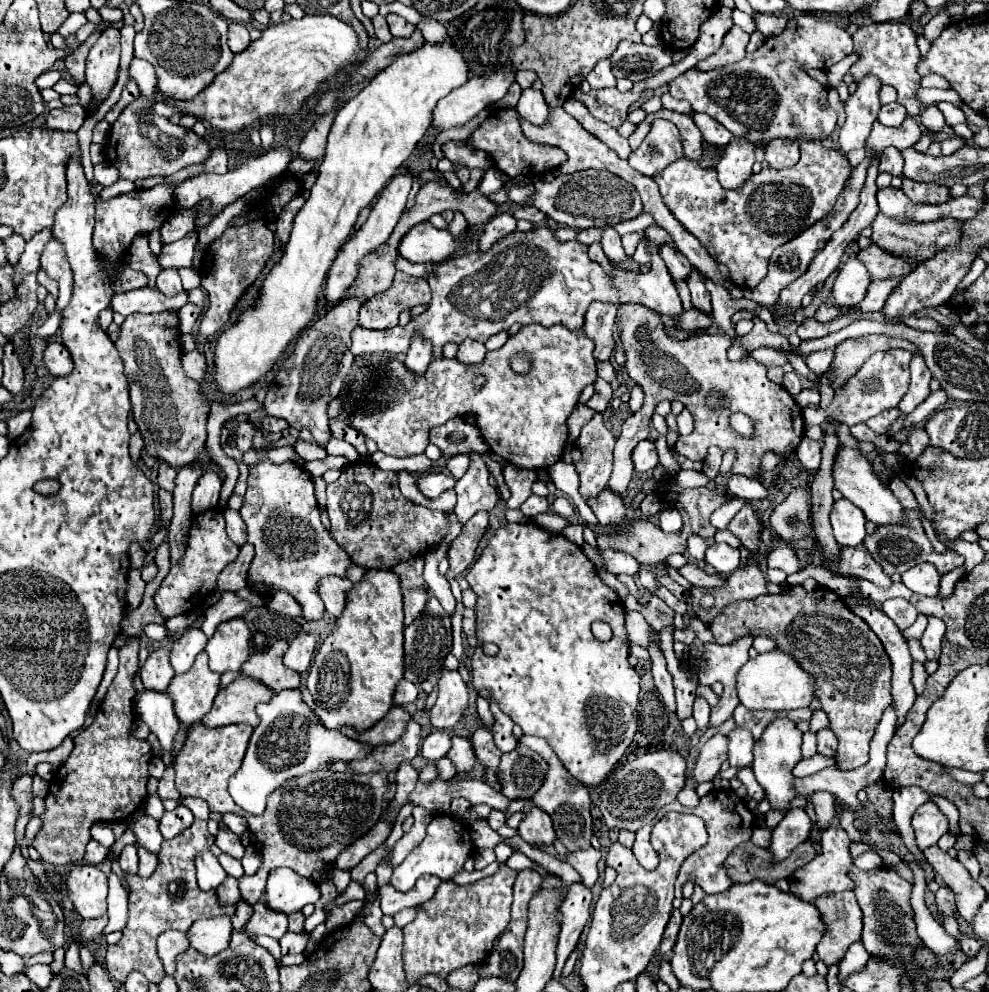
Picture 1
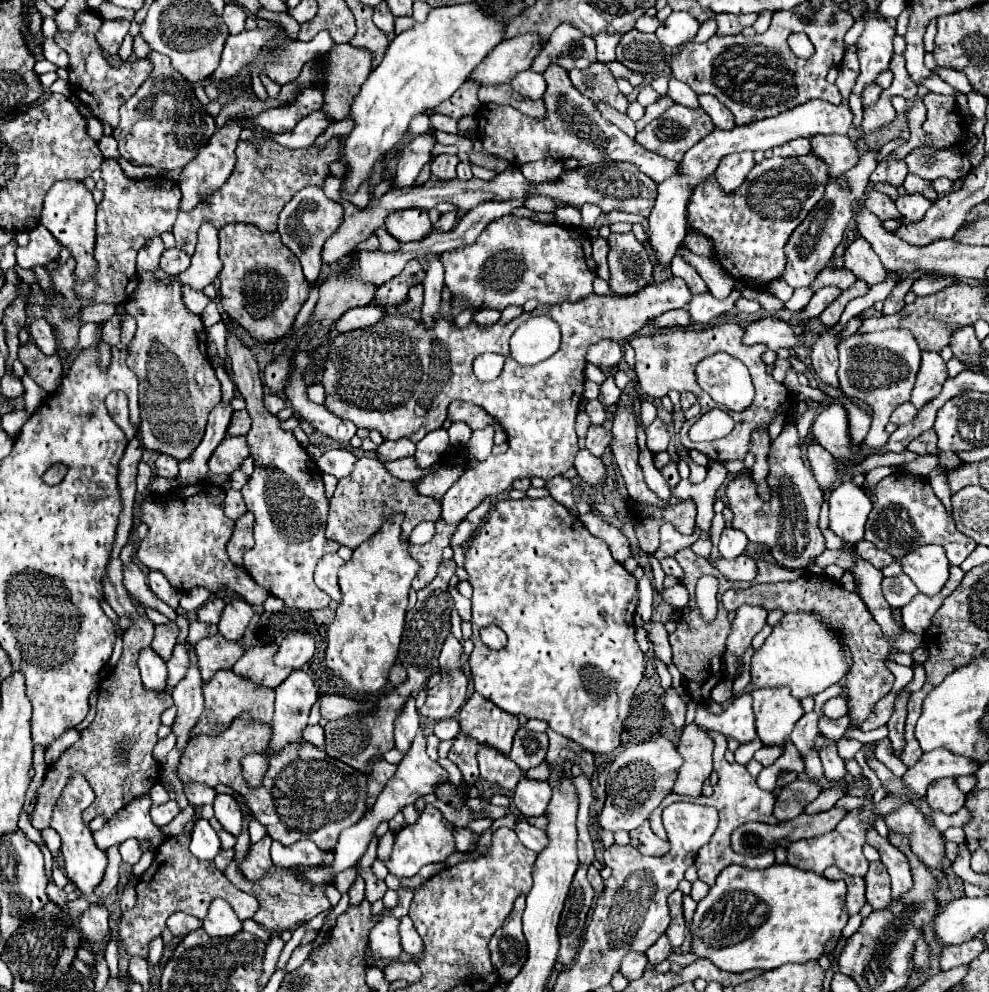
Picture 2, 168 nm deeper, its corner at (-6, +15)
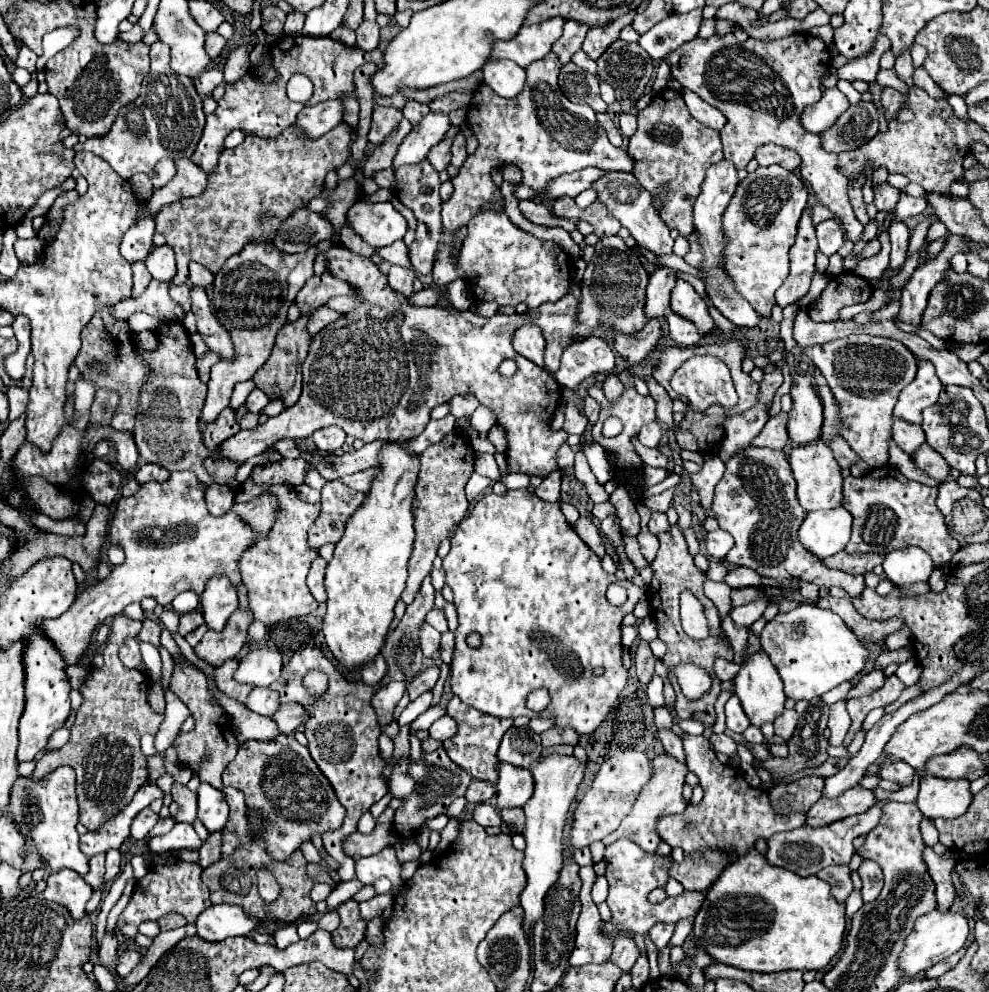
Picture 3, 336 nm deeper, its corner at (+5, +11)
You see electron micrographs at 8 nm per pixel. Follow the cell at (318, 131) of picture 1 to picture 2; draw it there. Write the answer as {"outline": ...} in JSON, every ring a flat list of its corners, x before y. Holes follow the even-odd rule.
{"outline":[[338,44,324,56,324,70,326,92,322,110,330,112,332,120,342,120,350,116,354,96,370,74,370,52]]}

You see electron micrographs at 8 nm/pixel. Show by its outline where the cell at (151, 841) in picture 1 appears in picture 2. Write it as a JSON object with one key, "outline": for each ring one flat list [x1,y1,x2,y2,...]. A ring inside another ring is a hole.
{"outline":[[150,794,134,798,114,818,110,818,102,830,94,832,94,842,100,850,108,850,114,844,122,844,128,838,150,840,152,848,162,844,164,834,150,820]]}

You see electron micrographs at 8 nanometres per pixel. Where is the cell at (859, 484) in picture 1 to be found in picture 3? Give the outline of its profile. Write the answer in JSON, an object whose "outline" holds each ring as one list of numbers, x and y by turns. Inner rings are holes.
{"outline":[[797,374,791,386,793,408,789,412,789,438,795,444,811,444,821,436,823,404,807,376]]}

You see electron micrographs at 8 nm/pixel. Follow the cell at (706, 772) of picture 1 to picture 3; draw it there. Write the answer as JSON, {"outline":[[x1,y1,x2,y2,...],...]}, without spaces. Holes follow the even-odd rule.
{"outline":[[661,754,661,756,655,756,653,758,653,778,643,786,631,814,621,822,621,826,609,834,607,838,603,838,605,844,613,844,615,840,621,840,621,838,627,838,635,844,639,844,645,852,653,854,661,842,661,838,657,836,655,832,655,818,661,816,661,814,679,814,685,810,687,806,687,800,683,798,681,790,683,790,683,784,685,784,685,776,687,776,687,764,685,762,679,762,679,760,673,760,673,756,667,756,667,754]]}

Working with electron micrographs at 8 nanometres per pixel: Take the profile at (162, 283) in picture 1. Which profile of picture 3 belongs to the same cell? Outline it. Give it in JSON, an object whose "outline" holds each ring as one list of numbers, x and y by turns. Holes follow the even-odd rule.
{"outline":[[165,244,165,246,157,246,149,258,145,260,145,266,149,270,149,274,155,278,155,280,161,280,161,282,167,282,175,276,175,254,173,250]]}

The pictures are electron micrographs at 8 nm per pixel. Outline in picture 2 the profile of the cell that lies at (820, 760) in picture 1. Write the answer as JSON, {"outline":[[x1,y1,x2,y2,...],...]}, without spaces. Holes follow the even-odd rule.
{"outline":[[786,740,786,748,784,748,784,754,778,758,778,762,774,762,780,770,794,770,798,774,804,772,804,764,800,760,800,754,792,748,792,742]]}

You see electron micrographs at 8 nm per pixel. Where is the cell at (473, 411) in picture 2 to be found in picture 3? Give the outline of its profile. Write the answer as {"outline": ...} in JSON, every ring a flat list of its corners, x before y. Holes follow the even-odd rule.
{"outline":[[463,394,463,396,455,396,451,402,449,402,449,408,451,408,451,414,455,418,463,418,463,416,471,416,471,412,475,412,475,408,479,406,479,400,471,394]]}

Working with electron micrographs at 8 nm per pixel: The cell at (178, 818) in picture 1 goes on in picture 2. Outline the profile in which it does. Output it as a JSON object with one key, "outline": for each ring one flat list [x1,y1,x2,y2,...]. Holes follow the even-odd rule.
{"outline":[[168,800,166,804,162,804,162,806,152,806,150,808,150,816,152,816,152,822,158,826,158,828,162,828,162,826,166,826,168,822,172,822,174,820,174,816,178,814,180,810,178,810,178,804,176,804,176,800]]}

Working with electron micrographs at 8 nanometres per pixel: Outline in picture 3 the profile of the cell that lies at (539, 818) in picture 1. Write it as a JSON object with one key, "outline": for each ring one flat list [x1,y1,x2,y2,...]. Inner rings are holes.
{"outline":[[499,764,497,778,497,808,523,808,533,792,531,770,523,770,511,764]]}

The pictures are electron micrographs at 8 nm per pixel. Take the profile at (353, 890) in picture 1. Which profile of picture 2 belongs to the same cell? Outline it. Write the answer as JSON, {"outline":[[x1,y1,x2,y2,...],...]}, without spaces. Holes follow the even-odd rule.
{"outline":[[311,942,309,944,299,945,291,955,289,961,286,964,285,970,286,974,289,974,296,970,298,967,302,965,302,963,306,960,306,958,309,956,310,952,314,949,314,943]]}

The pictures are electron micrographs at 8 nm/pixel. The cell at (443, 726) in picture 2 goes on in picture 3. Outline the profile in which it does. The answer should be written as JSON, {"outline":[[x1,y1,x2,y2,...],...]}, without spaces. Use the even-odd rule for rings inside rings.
{"outline":[[443,716,443,718,439,718,431,728,429,728,429,736,433,738,433,740,447,740,447,738,451,738,453,734,457,732,457,722,451,718,451,716]]}

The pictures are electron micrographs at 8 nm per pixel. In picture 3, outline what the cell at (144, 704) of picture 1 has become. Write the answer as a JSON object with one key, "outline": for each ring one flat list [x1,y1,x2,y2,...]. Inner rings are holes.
{"outline":[[135,638,127,640,123,644,123,648,119,650,119,658,127,668,135,668,139,670,143,666,143,658,141,658,141,650,139,650,139,642]]}

